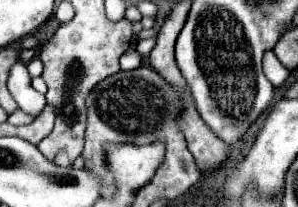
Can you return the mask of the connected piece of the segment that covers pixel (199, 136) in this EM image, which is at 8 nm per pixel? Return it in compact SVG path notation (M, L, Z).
M188 99L188 103L184 103L184 105L186 105L186 111L180 115L180 129L186 135L190 153L194 155L194 159L202 171L218 167L228 155L226 143L218 135L214 135L208 129L208 125L202 123L192 99Z

